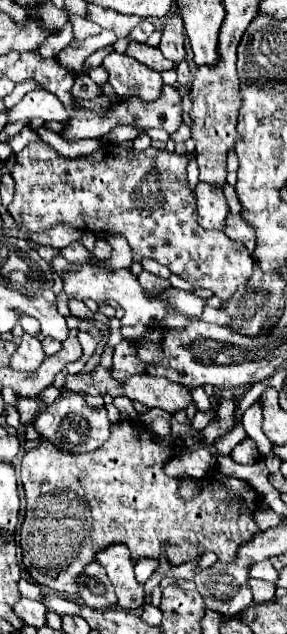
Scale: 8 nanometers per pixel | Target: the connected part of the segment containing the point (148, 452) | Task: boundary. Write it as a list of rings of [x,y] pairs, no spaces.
[[[117,422],[111,426],[111,438],[97,450],[97,452],[89,452],[89,454],[81,454],[81,456],[69,456],[65,452],[57,452],[57,448],[53,448],[53,444],[47,444],[47,440],[39,440],[39,446],[25,452],[23,460],[21,460],[21,480],[23,480],[23,488],[25,488],[25,494],[27,494],[27,512],[25,512],[25,520],[23,520],[23,526],[21,526],[21,532],[19,532],[19,542],[23,546],[23,564],[27,568],[27,572],[31,574],[31,578],[37,582],[37,584],[43,584],[47,586],[49,590],[55,590],[55,592],[63,592],[63,594],[77,594],[77,576],[81,574],[81,570],[85,570],[85,566],[93,560],[93,552],[109,546],[109,544],[127,544],[129,550],[131,550],[131,556],[133,560],[139,560],[141,556],[147,556],[147,558],[159,558],[161,552],[167,554],[167,560],[171,564],[183,564],[183,562],[189,562],[193,558],[199,558],[201,554],[205,552],[215,552],[219,556],[221,562],[233,562],[237,558],[237,548],[245,542],[249,542],[257,532],[261,532],[253,520],[253,512],[257,508],[257,502],[259,495],[257,491],[249,486],[247,482],[235,476],[225,476],[221,470],[213,470],[207,478],[191,478],[197,486],[195,490],[195,496],[185,502],[181,496],[179,496],[179,482],[181,482],[181,476],[167,476],[163,472],[163,466],[175,458],[176,447],[172,444],[162,444],[162,438],[158,435],[153,436],[153,433],[148,430],[145,424],[131,424],[131,422]]]

